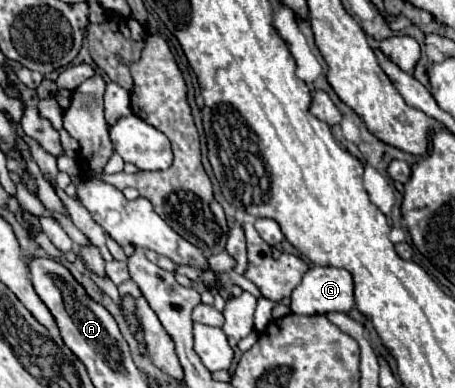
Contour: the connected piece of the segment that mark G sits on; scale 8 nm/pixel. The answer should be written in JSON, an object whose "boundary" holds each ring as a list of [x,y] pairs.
{"boundary":[[[313,265],[291,293],[291,311],[299,315],[323,315],[327,311],[347,313],[355,305],[353,277],[347,269]]]}

